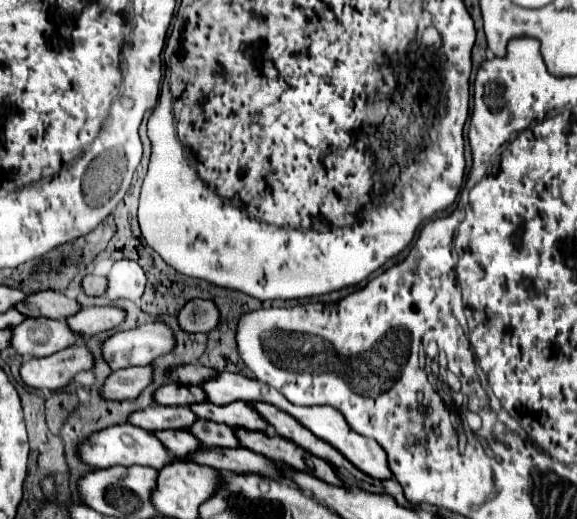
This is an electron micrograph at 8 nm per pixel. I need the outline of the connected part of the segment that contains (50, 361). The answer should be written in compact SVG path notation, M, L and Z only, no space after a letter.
M71 346L45 358L31 358L21 366L21 378L31 388L59 390L65 388L77 372L95 366L93 354L87 346Z

